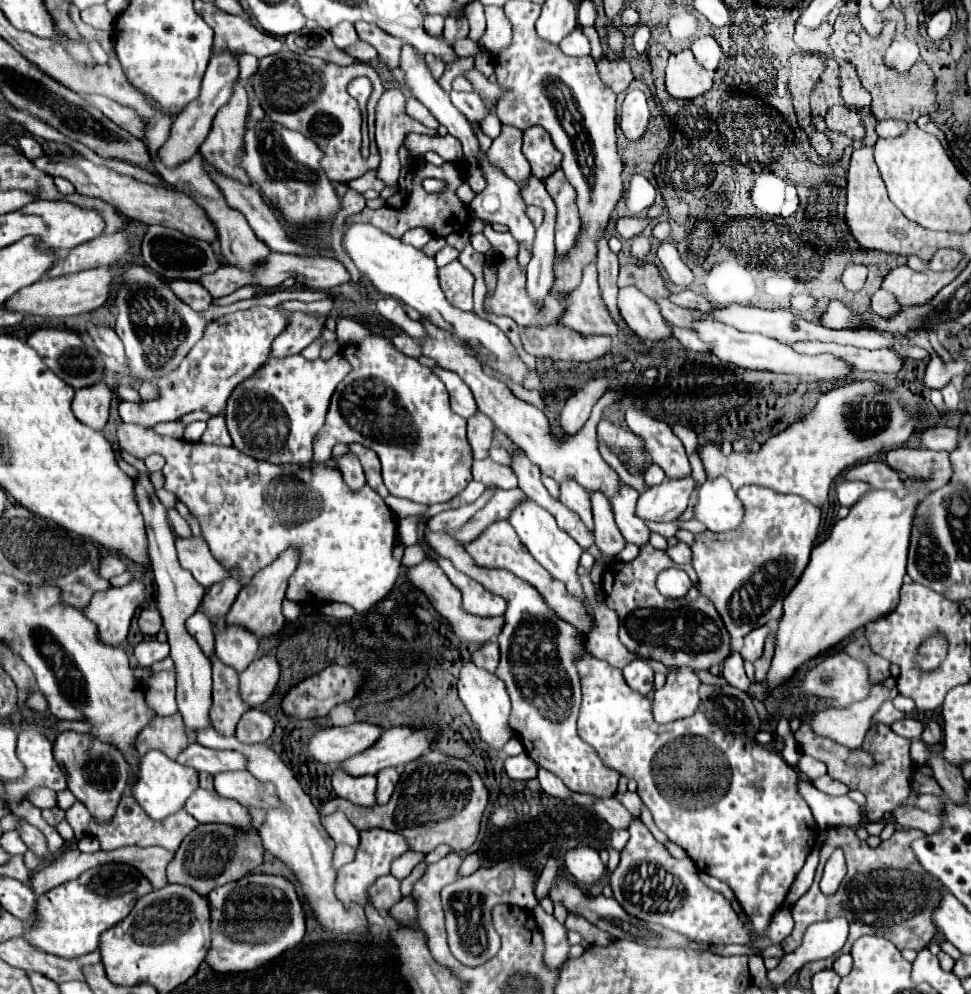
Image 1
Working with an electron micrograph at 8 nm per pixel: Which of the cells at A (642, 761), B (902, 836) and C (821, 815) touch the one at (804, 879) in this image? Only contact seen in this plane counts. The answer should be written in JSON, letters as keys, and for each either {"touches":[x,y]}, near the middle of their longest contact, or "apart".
{"A":{"touches":[797,874]},"B":{"touches":[812,881]},"C":"apart"}

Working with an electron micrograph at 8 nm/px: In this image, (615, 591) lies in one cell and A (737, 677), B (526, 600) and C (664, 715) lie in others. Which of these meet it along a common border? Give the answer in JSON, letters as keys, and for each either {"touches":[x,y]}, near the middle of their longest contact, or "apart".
{"A":{"touches":[727,656]},"B":"apart","C":{"touches":[686,666]}}

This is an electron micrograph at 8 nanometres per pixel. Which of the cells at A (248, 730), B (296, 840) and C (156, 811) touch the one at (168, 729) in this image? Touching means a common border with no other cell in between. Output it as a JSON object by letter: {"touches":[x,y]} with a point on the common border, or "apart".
{"A":"apart","B":{"touches":[186,735]},"C":{"touches":[161,751]}}

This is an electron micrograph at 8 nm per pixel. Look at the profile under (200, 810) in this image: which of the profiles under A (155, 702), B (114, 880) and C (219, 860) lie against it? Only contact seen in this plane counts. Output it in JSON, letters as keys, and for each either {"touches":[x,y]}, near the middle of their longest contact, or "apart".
{"A":"apart","B":"apart","C":{"touches":[227,823]}}

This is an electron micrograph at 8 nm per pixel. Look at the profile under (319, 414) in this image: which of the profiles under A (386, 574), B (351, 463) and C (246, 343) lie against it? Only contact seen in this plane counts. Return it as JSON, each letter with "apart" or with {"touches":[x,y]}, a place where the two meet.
{"A":{"touches":[266,461]},"B":"apart","C":{"touches":[242,383]}}

